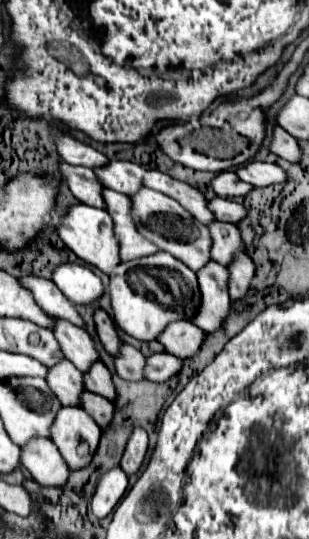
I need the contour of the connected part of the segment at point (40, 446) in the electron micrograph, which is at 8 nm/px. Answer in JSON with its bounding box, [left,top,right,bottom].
[22,438,70,488]

